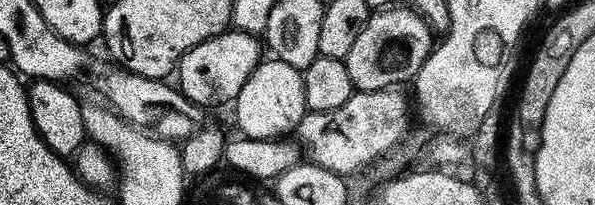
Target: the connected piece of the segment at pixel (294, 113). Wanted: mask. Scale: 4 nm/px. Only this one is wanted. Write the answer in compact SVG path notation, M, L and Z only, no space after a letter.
M264 59L249 74L245 86L241 86L241 94L233 102L234 108L238 131L242 135L273 140L294 133L301 118L308 113L302 71L289 66L289 62Z

